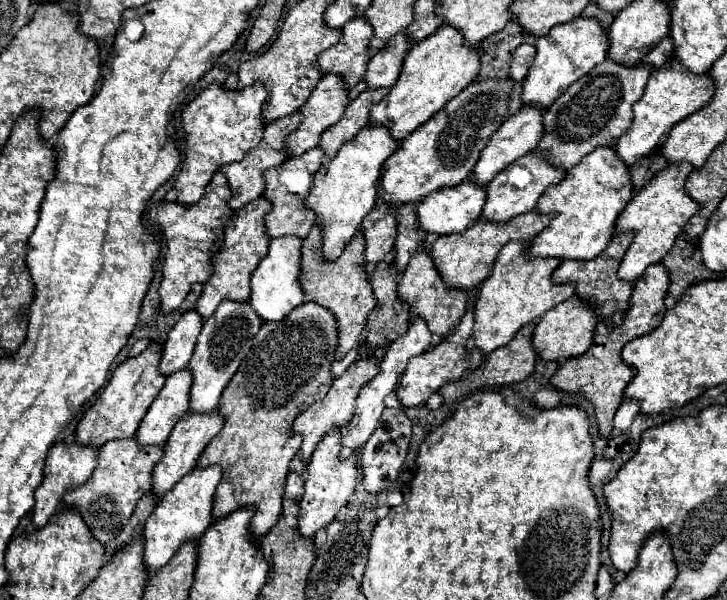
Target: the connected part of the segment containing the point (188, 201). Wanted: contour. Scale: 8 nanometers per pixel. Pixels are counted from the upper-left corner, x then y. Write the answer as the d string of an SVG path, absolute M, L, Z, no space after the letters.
M211 84L205 88L191 104L181 112L181 126L185 132L185 148L183 162L177 174L173 190L177 192L175 202L183 206L191 206L197 202L213 174L223 164L239 162L243 154L255 148L263 136L263 120L261 120L261 104L265 102L267 92L261 84L253 84L243 90L225 90L223 86Z

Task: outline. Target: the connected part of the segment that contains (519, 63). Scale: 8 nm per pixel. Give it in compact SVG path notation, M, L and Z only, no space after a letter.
M521 44L515 52L513 52L513 60L511 60L511 78L513 80L523 80L529 66L531 66L531 56L535 54L535 46L531 44Z

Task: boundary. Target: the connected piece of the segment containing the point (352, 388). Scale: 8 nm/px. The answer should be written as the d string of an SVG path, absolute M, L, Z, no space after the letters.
M371 356L371 358L359 358L357 362L353 362L347 372L337 378L333 384L331 384L331 390L327 392L327 396L323 400L319 400L317 404L313 404L311 408L307 408L305 412L301 412L297 416L297 420L293 422L293 432L295 434L301 434L303 438L303 444L301 444L301 450L299 450L299 456L301 460L307 464L313 450L317 448L317 444L323 440L323 436L335 428L345 428L353 416L353 404L355 404L355 398L359 394L359 390L377 376L377 360Z

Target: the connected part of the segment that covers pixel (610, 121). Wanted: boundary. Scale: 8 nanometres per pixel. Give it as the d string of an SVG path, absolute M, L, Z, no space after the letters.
M609 58L603 64L597 64L589 74L573 82L569 90L545 110L543 138L537 150L553 166L567 172L595 148L615 144L631 126L631 106L643 96L649 72L649 66L637 64L637 68L621 68L621 64L613 64Z

